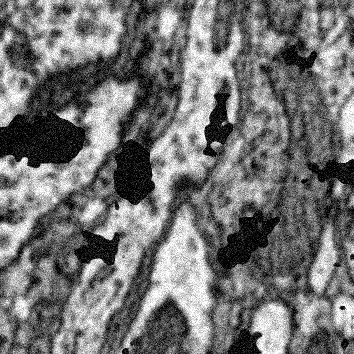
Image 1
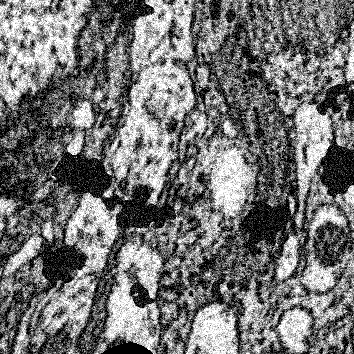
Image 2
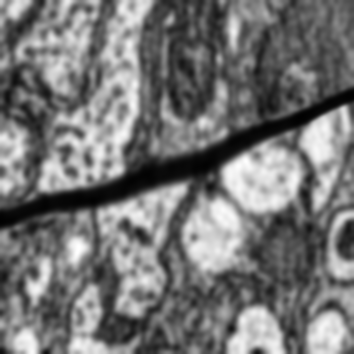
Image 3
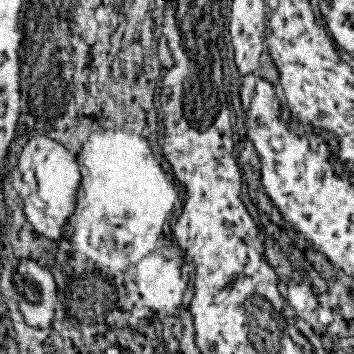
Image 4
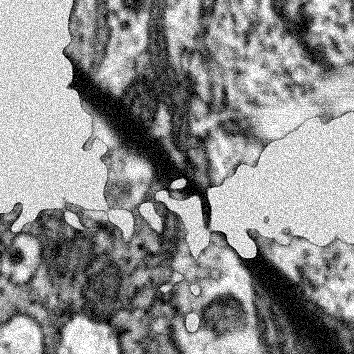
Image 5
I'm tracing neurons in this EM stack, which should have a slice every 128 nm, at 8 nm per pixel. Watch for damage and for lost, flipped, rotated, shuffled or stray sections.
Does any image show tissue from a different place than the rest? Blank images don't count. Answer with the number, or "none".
none

